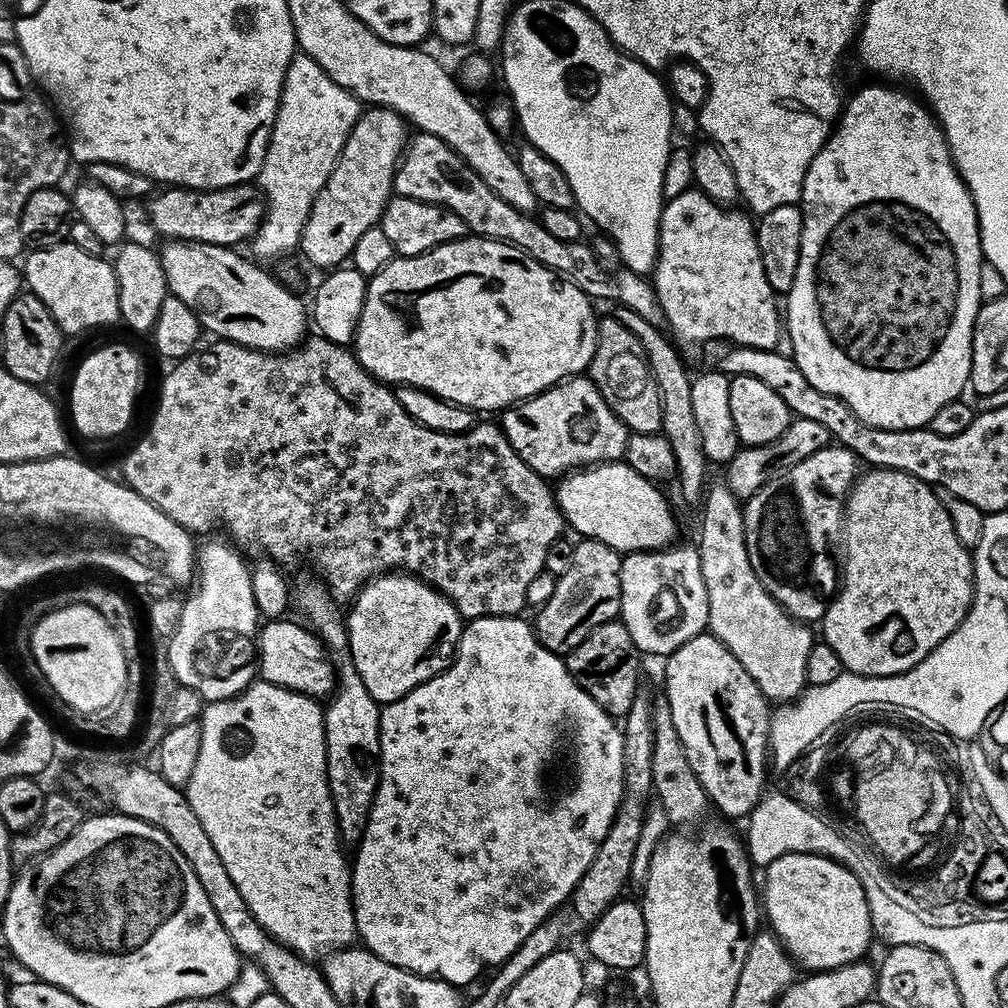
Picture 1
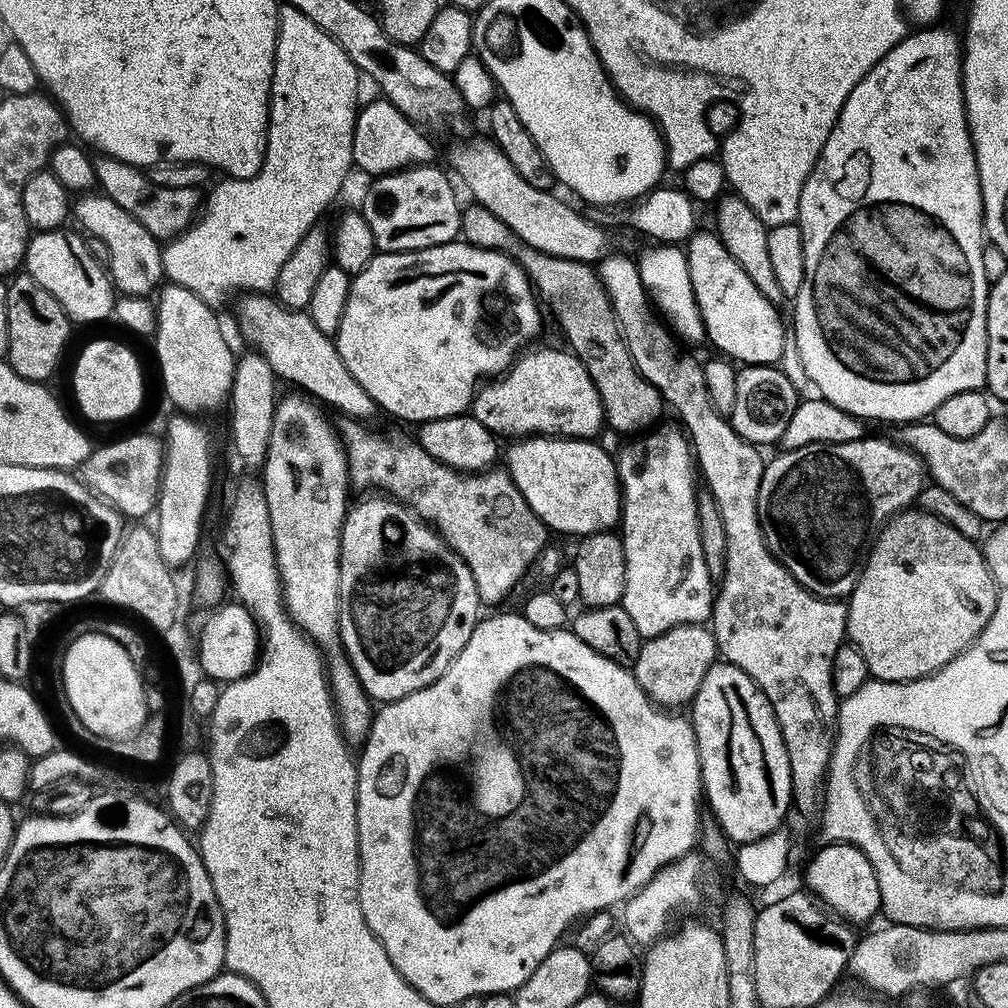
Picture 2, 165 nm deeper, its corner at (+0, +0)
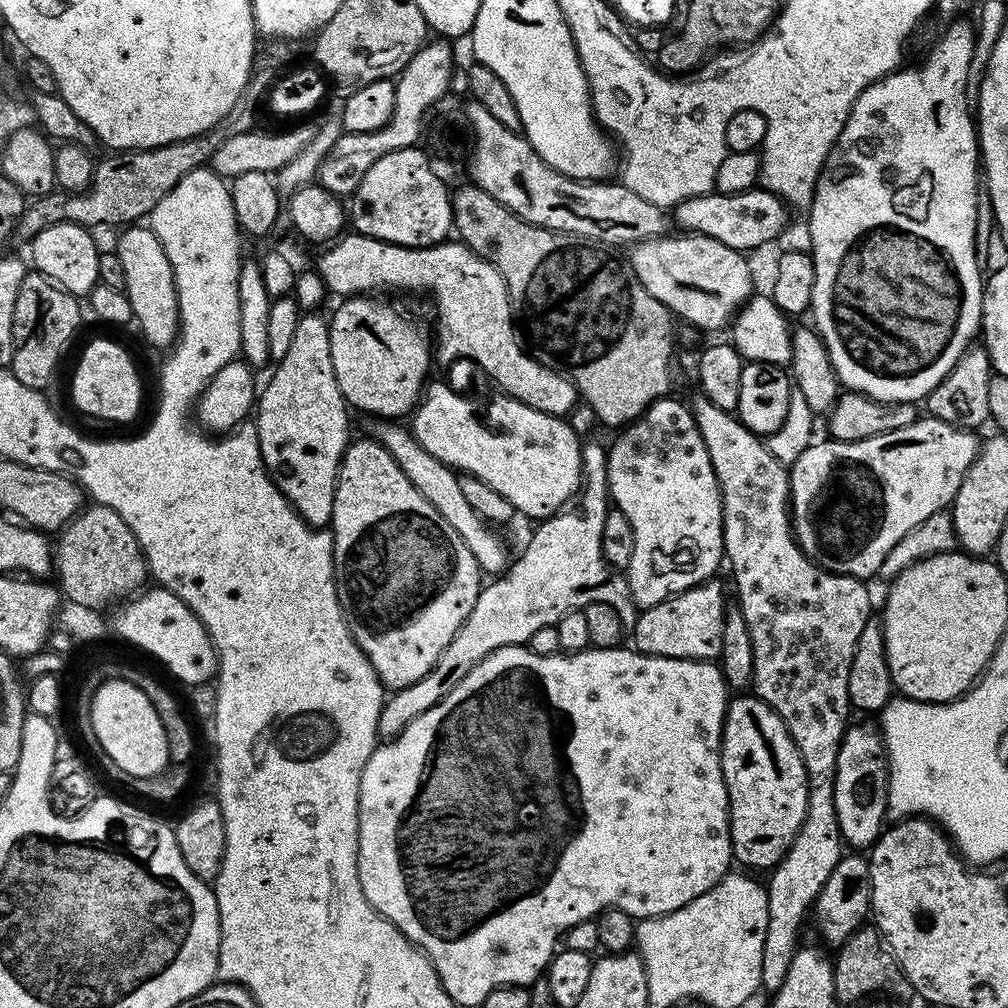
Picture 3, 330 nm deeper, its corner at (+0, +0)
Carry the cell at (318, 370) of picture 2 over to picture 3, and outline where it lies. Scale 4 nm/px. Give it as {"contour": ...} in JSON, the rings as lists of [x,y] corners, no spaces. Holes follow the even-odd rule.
{"contour":[[[376,418],[371,422],[373,423],[372,432],[370,432],[371,439],[378,441],[390,454],[390,458],[398,462],[402,474],[406,474],[406,478],[414,482],[414,490],[418,490],[418,494],[422,494],[422,498],[426,498],[426,502],[430,502],[430,506],[434,506],[434,510],[438,510],[438,514],[442,514],[442,518],[446,518],[446,522],[450,522],[450,526],[458,530],[458,538],[462,538],[462,542],[466,542],[466,550],[474,554],[481,573],[503,573],[510,563],[510,555],[508,556],[507,550],[504,549],[503,542],[492,533],[495,531],[488,522],[478,514],[474,514],[470,502],[466,502],[465,496],[462,495],[460,476],[447,464],[434,458],[434,454],[430,454],[426,446],[419,444],[405,425],[404,428],[400,425],[403,423],[389,422],[384,418]]]}

